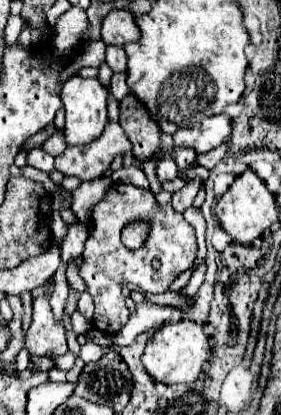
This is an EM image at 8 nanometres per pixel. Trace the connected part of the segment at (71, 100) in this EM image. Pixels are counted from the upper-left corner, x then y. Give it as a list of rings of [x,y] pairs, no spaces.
[[[71,76],[63,86],[63,106],[65,106],[65,144],[67,146],[83,146],[93,142],[103,132],[105,124],[109,122],[107,116],[107,88],[97,78],[81,78]]]

